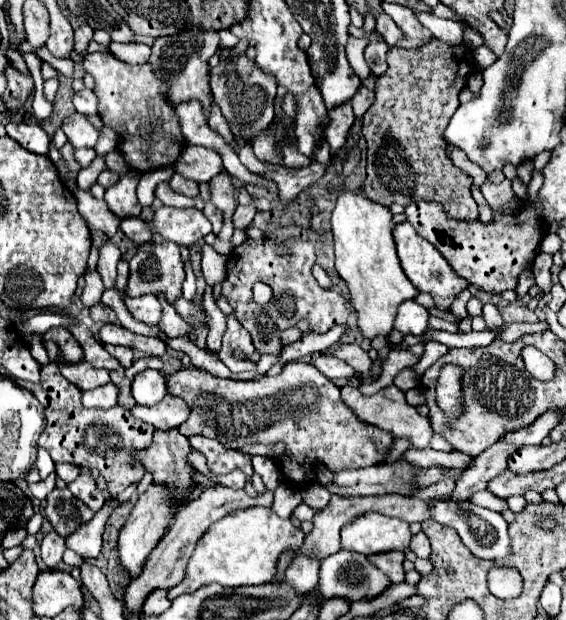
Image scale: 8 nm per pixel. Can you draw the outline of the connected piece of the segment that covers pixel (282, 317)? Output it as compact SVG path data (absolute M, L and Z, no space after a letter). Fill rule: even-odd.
M247 238L241 246L231 250L229 278L223 282L223 296L237 312L237 320L243 324L243 328L249 330L251 338L255 340L255 348L261 354L277 354L283 348L279 334L297 324L301 318L309 320L315 332L327 332L331 326L347 322L349 310L345 298L335 290L323 290L313 278L311 268L315 260L317 256L313 244L303 238L287 238L281 242L277 238ZM279 244L287 248L287 254L281 254L277 250ZM255 282L269 282L273 288L273 298L267 306L253 302L251 288ZM255 310L259 316L255 316Z

